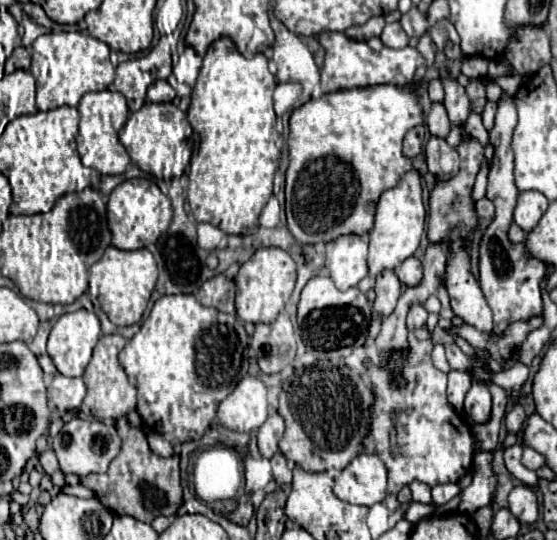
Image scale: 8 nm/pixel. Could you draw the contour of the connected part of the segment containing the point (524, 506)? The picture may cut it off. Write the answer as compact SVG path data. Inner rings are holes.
M519 485L513 487L509 493L509 509L521 523L533 523L539 515L539 501L529 485Z

